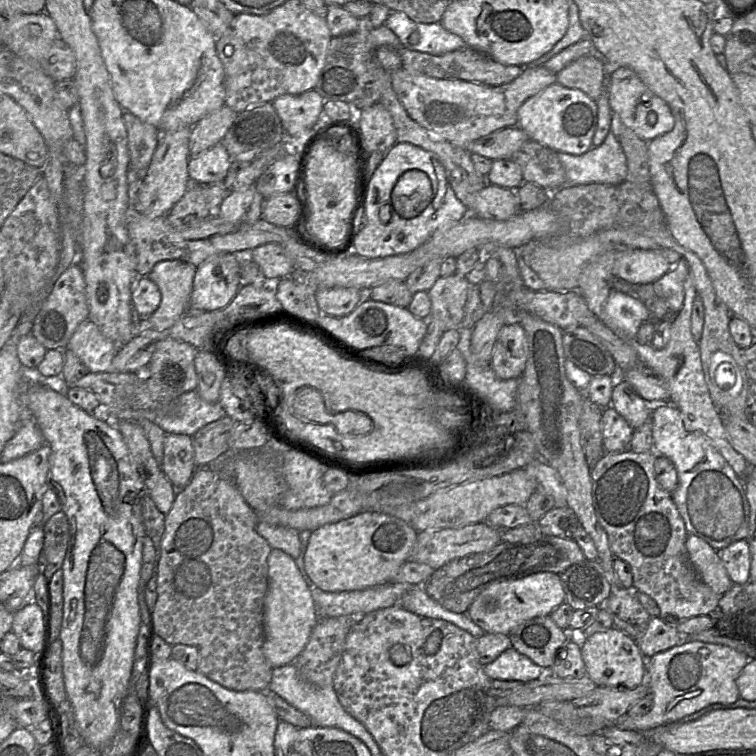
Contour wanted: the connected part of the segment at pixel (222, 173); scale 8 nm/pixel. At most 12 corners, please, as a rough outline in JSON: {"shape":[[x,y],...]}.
{"shape":[[218,143],[190,157],[192,182],[208,186],[223,182],[231,165]]}

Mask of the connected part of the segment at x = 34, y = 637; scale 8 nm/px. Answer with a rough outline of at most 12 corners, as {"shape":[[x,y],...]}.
{"shape":[[33,601],[14,613],[12,630],[21,648],[42,646],[43,613]]}

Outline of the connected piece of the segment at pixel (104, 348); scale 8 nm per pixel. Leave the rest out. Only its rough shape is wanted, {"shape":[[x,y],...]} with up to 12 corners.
{"shape":[[87,319],[66,349],[90,372],[109,371],[119,346]]}

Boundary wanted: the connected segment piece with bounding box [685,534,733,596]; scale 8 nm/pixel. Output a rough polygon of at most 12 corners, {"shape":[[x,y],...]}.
{"shape":[[692,534],[685,547],[700,579],[724,595],[733,582],[718,551]]}

